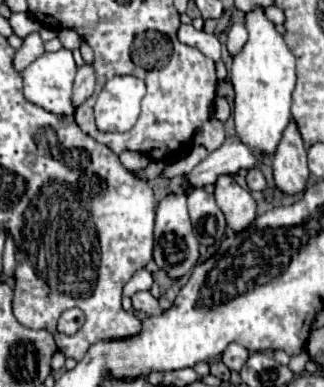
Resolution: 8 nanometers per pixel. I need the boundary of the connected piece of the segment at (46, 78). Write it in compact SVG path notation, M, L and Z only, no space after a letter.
M61 48L59 52L45 52L39 56L35 62L31 62L23 72L23 88L25 88L25 98L35 104L45 108L51 114L61 114L61 116L71 116L75 112L73 106L73 80L77 74L77 64L71 56L71 50Z

